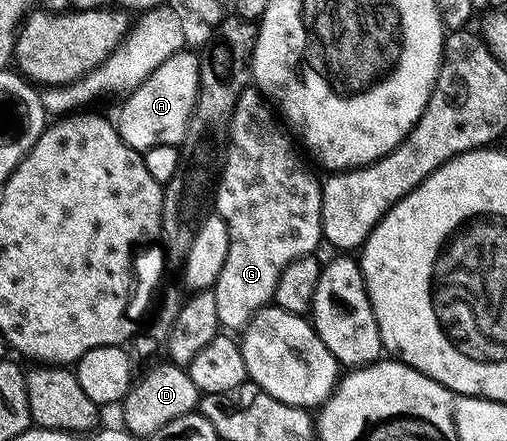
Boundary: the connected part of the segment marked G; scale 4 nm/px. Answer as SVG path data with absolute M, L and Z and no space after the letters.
M248 88L241 100L237 100L237 108L231 117L229 145L221 166L221 177L213 194L213 206L219 209L216 210L217 216L225 220L231 237L225 268L221 268L221 276L213 288L213 293L217 296L219 325L227 332L246 330L262 310L274 303L281 272L289 268L293 260L310 258L316 253L318 246L324 245L321 228L323 187L320 179L317 180L311 175L310 168L295 151L296 143L292 135L284 129L273 110L271 115L270 109L272 110L272 107L268 99L255 88Z

